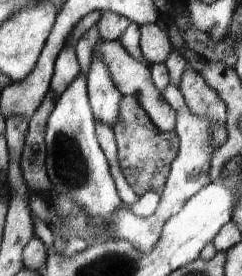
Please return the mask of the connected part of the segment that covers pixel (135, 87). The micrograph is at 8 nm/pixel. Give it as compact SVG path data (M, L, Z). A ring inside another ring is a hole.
M97 41L92 54L93 56L99 56L103 62L108 64L112 78L116 81L116 85L119 87L121 94L136 98L137 102L144 107L145 113L149 116L153 124L157 126L158 130L161 130L164 134L174 131L175 126L177 126L177 112L169 106L169 103L161 96L159 90L155 88L152 74L147 64L135 60L135 58L121 46L119 41Z

